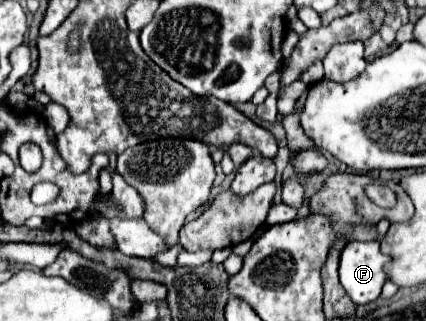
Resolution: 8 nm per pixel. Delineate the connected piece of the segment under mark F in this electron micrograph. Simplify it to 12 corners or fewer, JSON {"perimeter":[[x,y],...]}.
{"perimeter":[[376,240],[348,242],[340,284],[354,304],[374,302],[392,258]]}

